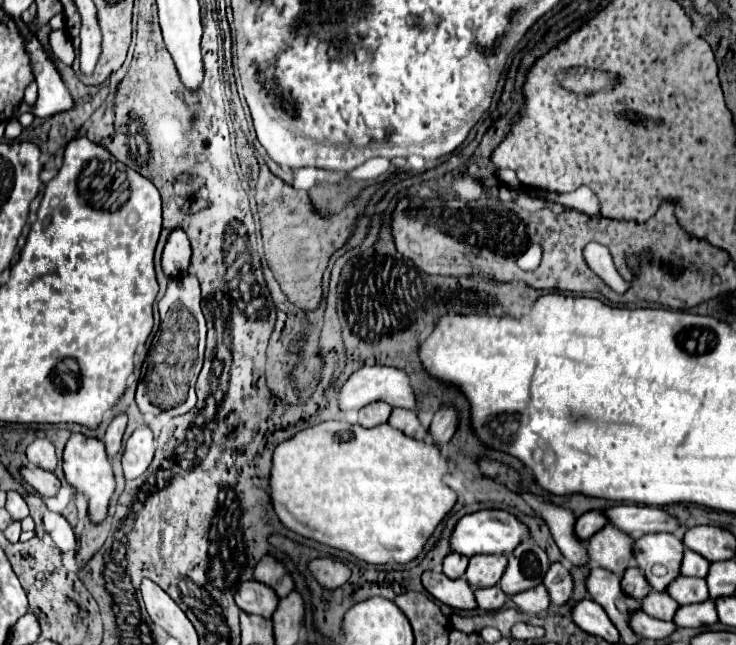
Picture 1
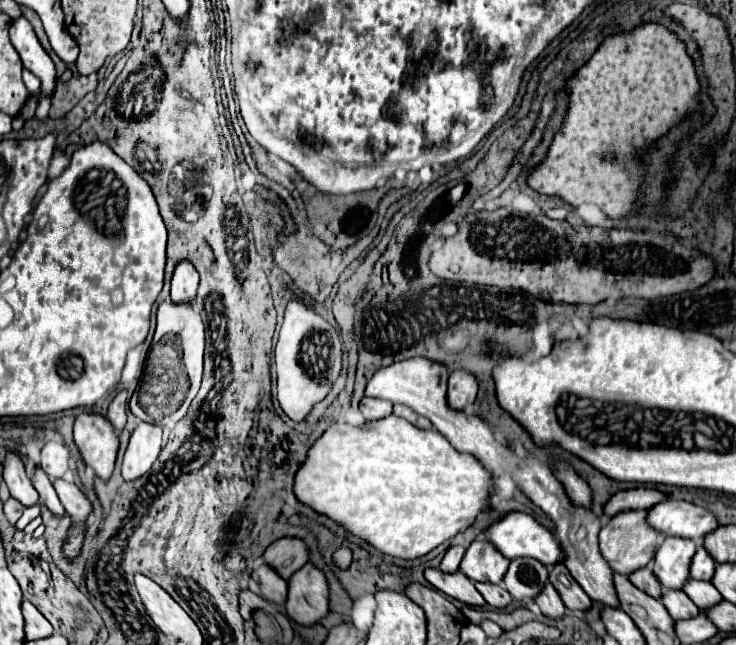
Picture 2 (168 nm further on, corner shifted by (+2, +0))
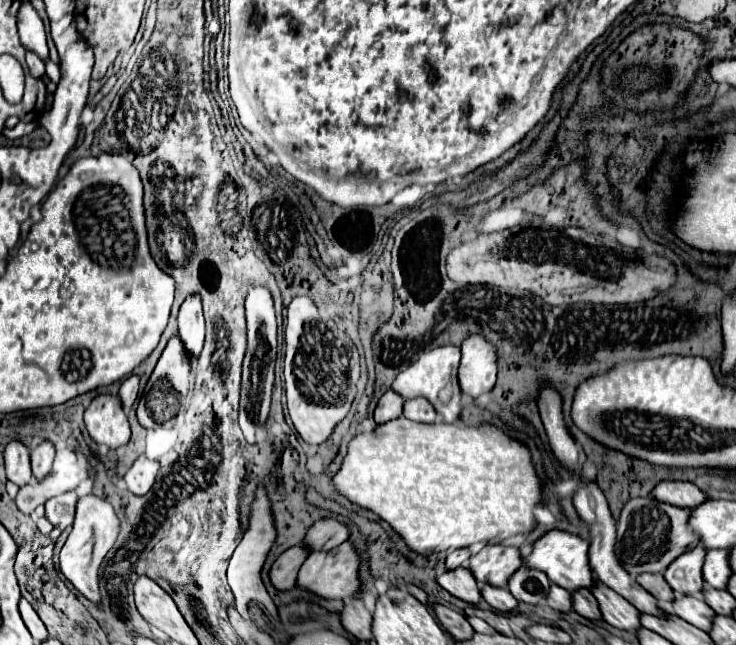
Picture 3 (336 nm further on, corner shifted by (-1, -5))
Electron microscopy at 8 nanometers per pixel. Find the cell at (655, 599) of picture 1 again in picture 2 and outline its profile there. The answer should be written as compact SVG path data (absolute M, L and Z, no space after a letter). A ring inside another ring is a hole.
M664 589L662 603L666 605L666 609L670 611L670 615L674 619L690 619L700 613L700 609L694 605L694 601L690 601L690 597L686 597L686 593L676 591L676 589Z

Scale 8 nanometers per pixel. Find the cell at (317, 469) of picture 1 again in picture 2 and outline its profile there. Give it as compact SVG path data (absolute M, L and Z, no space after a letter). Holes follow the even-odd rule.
M394 415L358 427L334 423L312 445L294 483L294 493L304 505L328 515L378 551L398 559L422 557L466 531L482 511L490 509L492 489L494 477L476 457L456 451L438 431L422 431Z

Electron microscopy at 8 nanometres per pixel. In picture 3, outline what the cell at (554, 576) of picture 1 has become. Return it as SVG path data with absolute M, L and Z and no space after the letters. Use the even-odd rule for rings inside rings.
M579 588L571 594L573 598L573 610L583 616L583 618L589 618L589 620L599 620L601 618L601 612L599 612L599 606L597 606L597 600L593 598L593 594L587 590L587 588Z

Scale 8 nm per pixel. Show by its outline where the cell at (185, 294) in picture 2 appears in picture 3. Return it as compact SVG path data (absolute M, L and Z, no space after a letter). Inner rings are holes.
M189 294L179 308L179 336L185 342L187 352L197 358L205 338L205 322L201 310L201 296Z

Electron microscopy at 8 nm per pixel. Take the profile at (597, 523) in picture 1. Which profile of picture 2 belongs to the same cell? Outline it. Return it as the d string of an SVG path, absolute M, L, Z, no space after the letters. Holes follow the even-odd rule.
M638 487L638 489L626 489L616 493L608 503L606 503L606 513L616 515L624 509L650 509L658 505L662 499L668 495L658 491L658 489L648 489L648 487Z

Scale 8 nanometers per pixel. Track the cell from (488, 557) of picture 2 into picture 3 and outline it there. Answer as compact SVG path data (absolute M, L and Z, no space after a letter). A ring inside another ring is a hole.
M487 544L479 554L469 558L469 570L479 584L507 588L507 580L521 568L521 554L513 546Z

